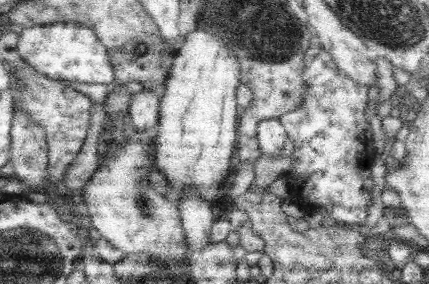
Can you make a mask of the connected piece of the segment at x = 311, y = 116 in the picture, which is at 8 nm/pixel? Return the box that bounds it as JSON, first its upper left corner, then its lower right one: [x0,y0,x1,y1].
[277,50,374,226]

